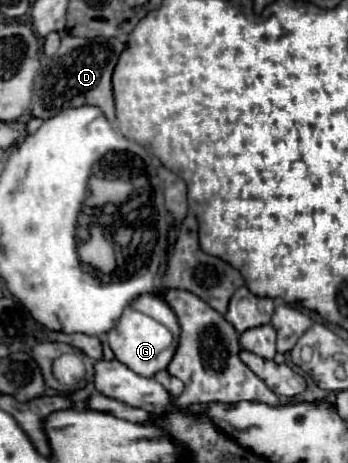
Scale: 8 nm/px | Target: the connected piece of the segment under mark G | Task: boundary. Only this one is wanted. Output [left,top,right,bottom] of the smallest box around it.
[107,295,179,377]

